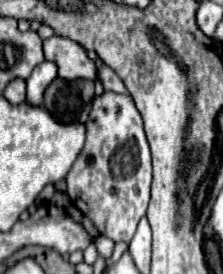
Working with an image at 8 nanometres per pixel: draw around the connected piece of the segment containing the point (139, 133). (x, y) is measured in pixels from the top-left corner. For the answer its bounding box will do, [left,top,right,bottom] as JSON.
[66,91,152,243]

